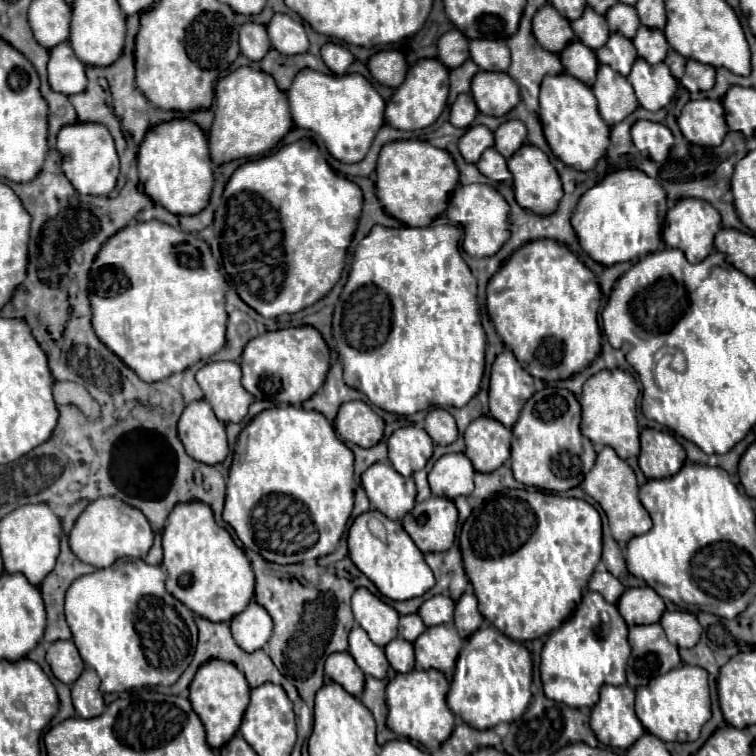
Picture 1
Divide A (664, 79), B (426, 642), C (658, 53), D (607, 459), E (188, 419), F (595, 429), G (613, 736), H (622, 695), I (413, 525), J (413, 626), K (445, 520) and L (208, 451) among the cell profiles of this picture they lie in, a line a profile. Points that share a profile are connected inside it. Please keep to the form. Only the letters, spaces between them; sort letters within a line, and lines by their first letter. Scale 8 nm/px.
A
B
C
D
E L
F
G H
I K
J

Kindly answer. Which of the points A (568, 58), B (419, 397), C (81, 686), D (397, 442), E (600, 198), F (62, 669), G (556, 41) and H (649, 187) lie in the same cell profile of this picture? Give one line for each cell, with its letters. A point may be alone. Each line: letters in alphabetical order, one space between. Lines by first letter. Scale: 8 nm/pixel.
A
B
C
D
E H
F
G

